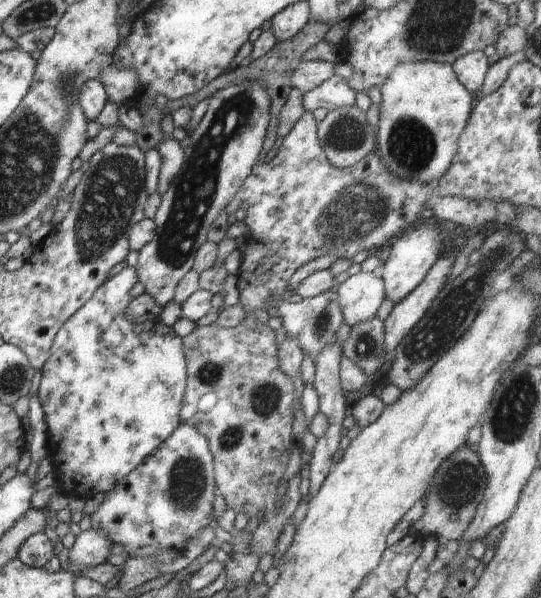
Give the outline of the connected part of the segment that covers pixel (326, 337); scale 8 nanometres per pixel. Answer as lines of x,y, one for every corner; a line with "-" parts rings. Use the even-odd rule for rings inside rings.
334,289
310,299
296,298
294,302
282,302
277,308
286,336
299,343
304,356
310,356
315,361
324,348
337,342
337,330
343,326
344,318
339,308
338,294

